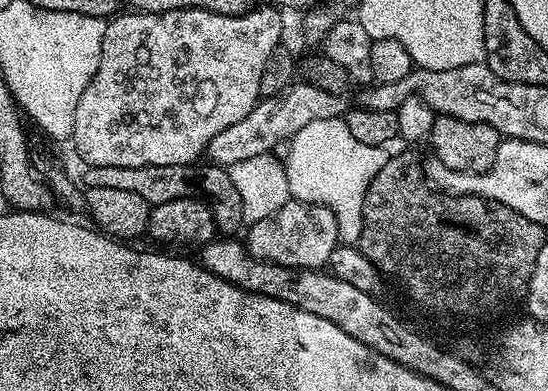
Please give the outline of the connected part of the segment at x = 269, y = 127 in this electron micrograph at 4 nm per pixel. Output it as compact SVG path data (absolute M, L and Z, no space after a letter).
M291 83L280 95L263 97L258 100L244 115L244 119L232 123L232 127L224 127L220 135L208 143L205 156L215 165L229 167L241 163L244 159L256 155L264 155L277 150L278 144L289 142L300 131L300 127L308 127L308 123L316 123L316 119L332 119L342 117L348 108L347 102L328 91L320 91L320 87L312 87L305 83Z

